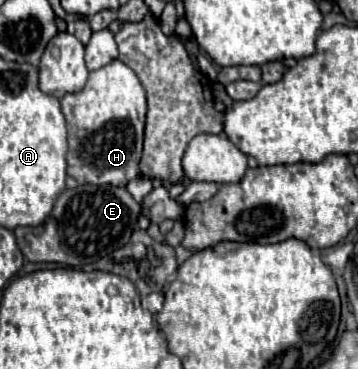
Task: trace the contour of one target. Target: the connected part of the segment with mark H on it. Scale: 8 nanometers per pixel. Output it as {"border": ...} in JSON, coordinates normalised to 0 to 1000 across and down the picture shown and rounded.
{"border":[[[318,163],[302,179],[251,195],[240,233],[223,249],[184,255],[173,271],[173,309],[190,336],[190,477],[218,499],[307,499],[352,504],[363,488],[391,477],[391,417],[408,325],[408,244],[369,184],[346,168]]]}

